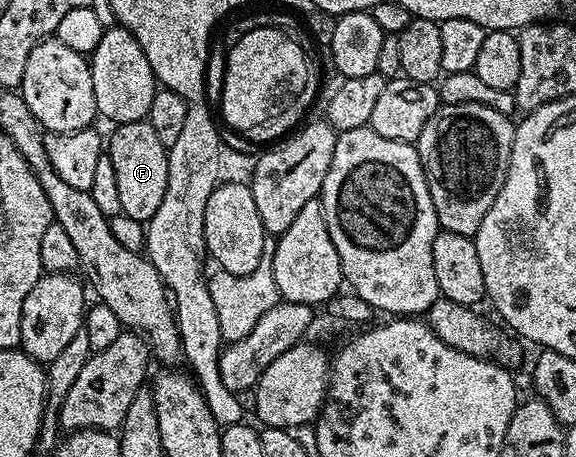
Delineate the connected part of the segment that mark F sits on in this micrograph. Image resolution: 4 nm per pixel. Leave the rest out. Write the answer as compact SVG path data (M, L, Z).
M146 121L120 123L114 130L111 139L109 135L106 140L105 154L113 161L121 209L124 215L146 224L153 217L153 213L157 213L161 200L165 198L165 185L169 181L168 148L161 145L157 133L153 133L151 124Z

